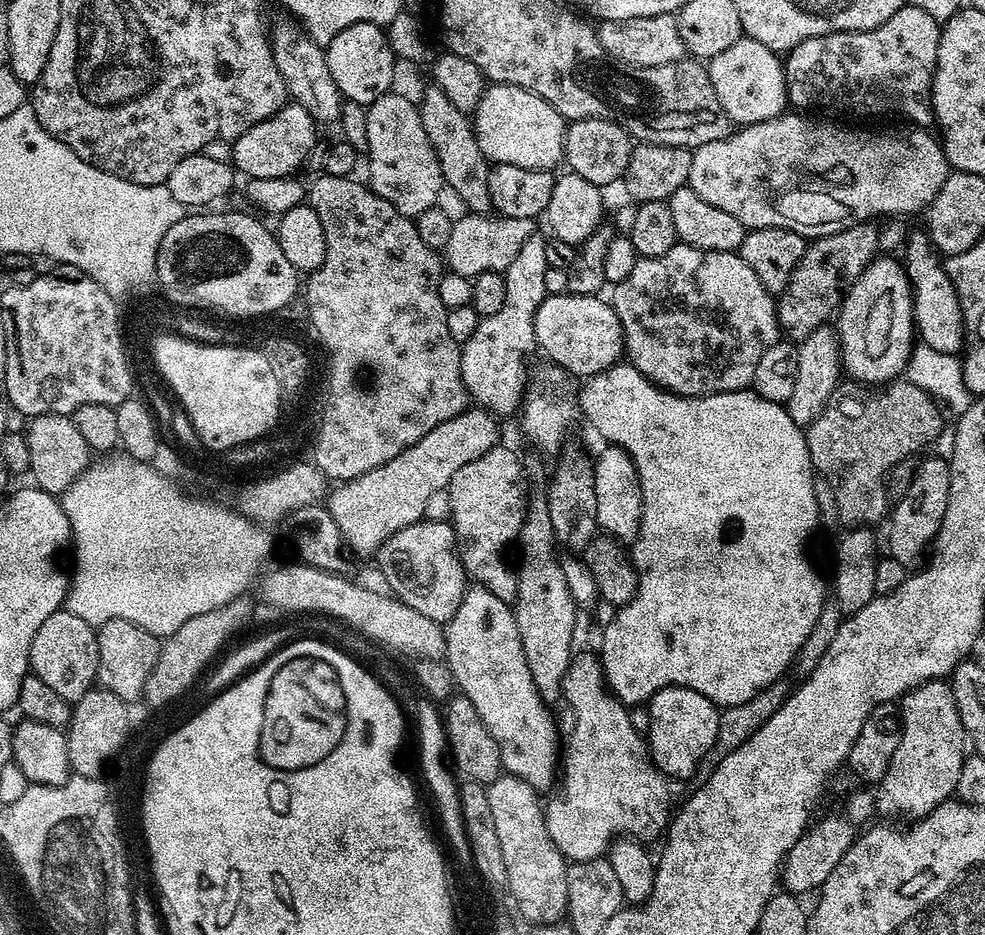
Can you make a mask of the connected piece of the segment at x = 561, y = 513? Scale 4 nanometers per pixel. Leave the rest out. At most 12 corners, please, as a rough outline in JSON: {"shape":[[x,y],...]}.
{"shape":[[563,445],[546,491],[565,553],[598,534],[593,461]]}

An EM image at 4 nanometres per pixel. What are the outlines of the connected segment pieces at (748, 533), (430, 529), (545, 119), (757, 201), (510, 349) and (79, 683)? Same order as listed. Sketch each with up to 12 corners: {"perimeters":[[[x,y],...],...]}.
{"perimeters":[[[579,385],[638,470],[626,706],[721,709],[826,597],[805,429],[757,392]],[[447,520],[380,547],[396,599],[441,626],[470,587]],[[485,87],[474,131],[492,164],[555,169],[566,121],[538,94]],[[804,114],[695,149],[687,187],[745,229],[815,238],[923,213],[923,127]],[[545,237],[503,273],[506,306],[460,349],[469,397],[497,418],[524,403],[534,314],[550,292]],[[50,614],[30,646],[31,675],[70,702],[97,683],[97,629]]]}

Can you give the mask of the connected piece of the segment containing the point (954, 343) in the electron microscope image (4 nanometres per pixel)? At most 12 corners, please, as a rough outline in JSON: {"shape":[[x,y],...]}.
{"shape":[[925,233],[909,238],[902,265],[915,331],[942,354],[964,347],[964,315]]}

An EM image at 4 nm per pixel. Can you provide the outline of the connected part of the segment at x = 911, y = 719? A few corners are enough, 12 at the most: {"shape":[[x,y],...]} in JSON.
{"shape":[[952,685],[898,701],[879,815],[915,822],[956,796],[966,733]]}

